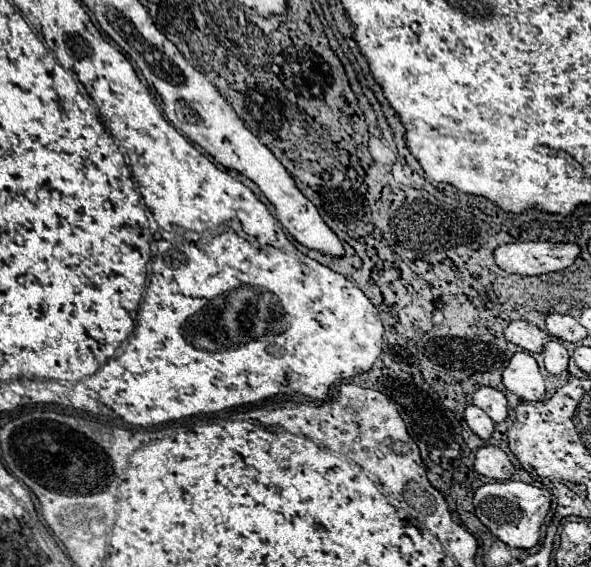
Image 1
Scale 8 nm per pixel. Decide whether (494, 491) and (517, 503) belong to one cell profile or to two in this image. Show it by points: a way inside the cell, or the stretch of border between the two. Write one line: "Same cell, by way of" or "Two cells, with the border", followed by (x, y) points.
Same cell, by way of (508, 495)

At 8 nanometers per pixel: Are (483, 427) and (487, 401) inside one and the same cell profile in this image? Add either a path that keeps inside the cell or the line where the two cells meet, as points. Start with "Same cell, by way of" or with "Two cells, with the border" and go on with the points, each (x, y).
Two cells, with the border (472, 405), (481, 408), (496, 423)

